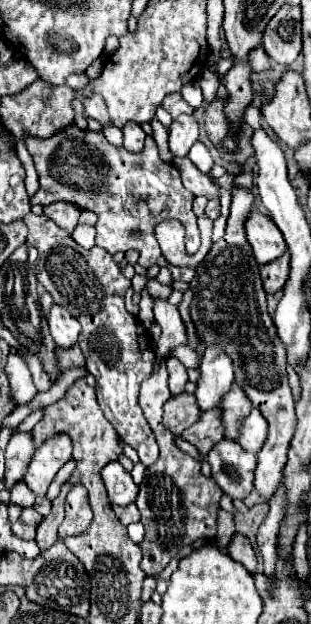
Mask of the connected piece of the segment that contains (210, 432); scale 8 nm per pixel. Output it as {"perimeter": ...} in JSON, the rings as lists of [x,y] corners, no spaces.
{"perimeter":[[[218,408],[208,410],[206,414],[200,416],[200,420],[196,424],[192,424],[190,428],[186,428],[182,432],[182,438],[188,440],[190,444],[194,444],[202,456],[206,456],[210,452],[210,448],[224,438],[224,426],[222,426],[220,414],[222,414],[222,410],[218,410]]]}

